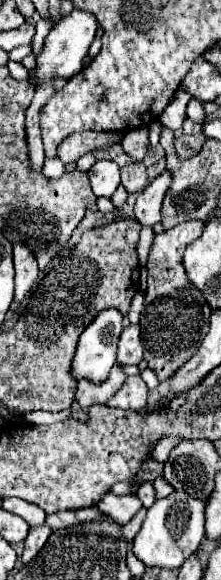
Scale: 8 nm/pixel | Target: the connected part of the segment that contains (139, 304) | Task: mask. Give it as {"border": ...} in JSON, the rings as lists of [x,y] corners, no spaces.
{"border":[[[141,285],[139,293],[131,301],[131,307],[129,307],[129,313],[127,313],[127,317],[129,317],[131,323],[139,323],[139,315],[143,311],[143,299],[145,299],[143,295],[145,295],[145,285]]]}

